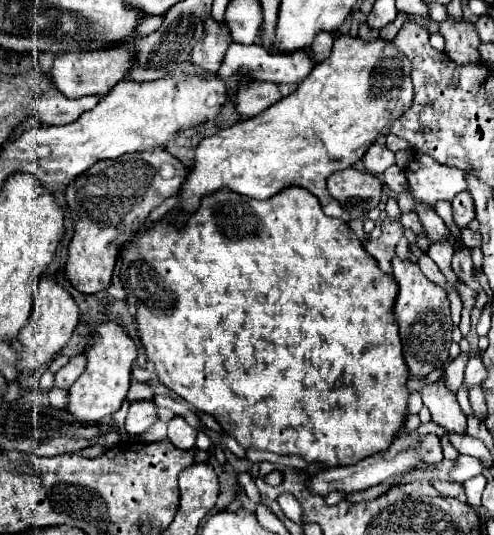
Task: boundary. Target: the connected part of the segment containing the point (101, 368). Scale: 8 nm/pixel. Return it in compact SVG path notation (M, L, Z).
M107 321L97 325L93 331L95 339L85 349L87 367L69 389L69 411L79 421L99 421L121 409L131 383L131 367L137 359L137 347L121 323Z

